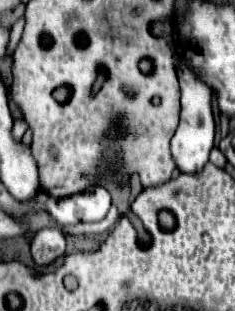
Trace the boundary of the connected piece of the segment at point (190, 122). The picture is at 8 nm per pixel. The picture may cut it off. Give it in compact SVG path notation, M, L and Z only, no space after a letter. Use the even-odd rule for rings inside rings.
M187 61L179 65L179 83L181 83L181 121L171 139L171 153L173 159L183 173L197 173L209 161L209 151L213 149L213 109L211 97L213 91L207 87L203 79L193 71Z

